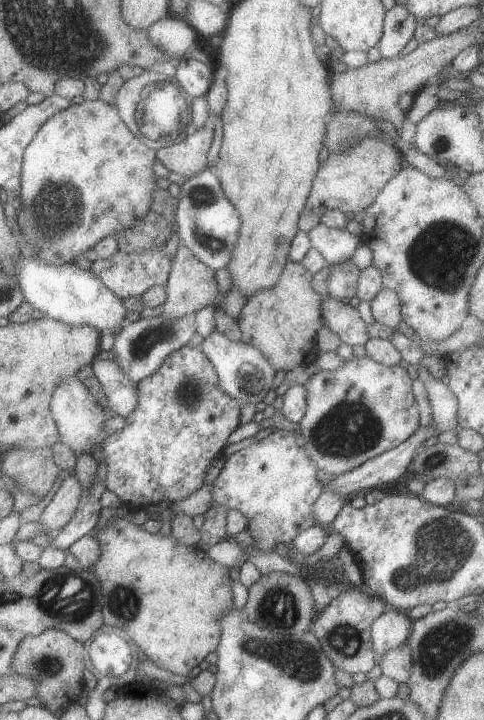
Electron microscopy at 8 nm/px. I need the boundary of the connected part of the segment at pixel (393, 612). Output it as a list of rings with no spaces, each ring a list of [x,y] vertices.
[[[385,608],[384,612],[370,627],[370,636],[377,659],[387,650],[400,646],[409,637],[412,626],[407,613],[397,609]]]

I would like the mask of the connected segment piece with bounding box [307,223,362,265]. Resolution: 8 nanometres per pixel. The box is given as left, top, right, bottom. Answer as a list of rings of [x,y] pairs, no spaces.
[[[322,223],[307,233],[307,237],[310,247],[317,250],[328,265],[350,258],[355,246],[362,242],[362,238],[349,234],[346,229],[328,228]]]

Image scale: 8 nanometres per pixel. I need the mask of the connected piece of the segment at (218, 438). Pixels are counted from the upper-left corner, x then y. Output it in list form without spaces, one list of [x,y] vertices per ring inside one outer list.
[[[189,345],[171,352],[154,374],[137,383],[136,396],[134,410],[123,417],[123,430],[107,435],[100,443],[107,468],[104,488],[119,499],[124,509],[135,512],[162,500],[181,501],[201,488],[213,460],[228,451],[227,438],[238,428],[241,407],[216,386],[215,372],[199,347]]]

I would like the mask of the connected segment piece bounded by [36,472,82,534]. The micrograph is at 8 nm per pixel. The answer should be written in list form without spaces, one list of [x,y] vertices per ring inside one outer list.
[[[74,472],[61,482],[61,486],[57,488],[57,492],[36,521],[46,534],[59,530],[73,517],[81,490]]]

